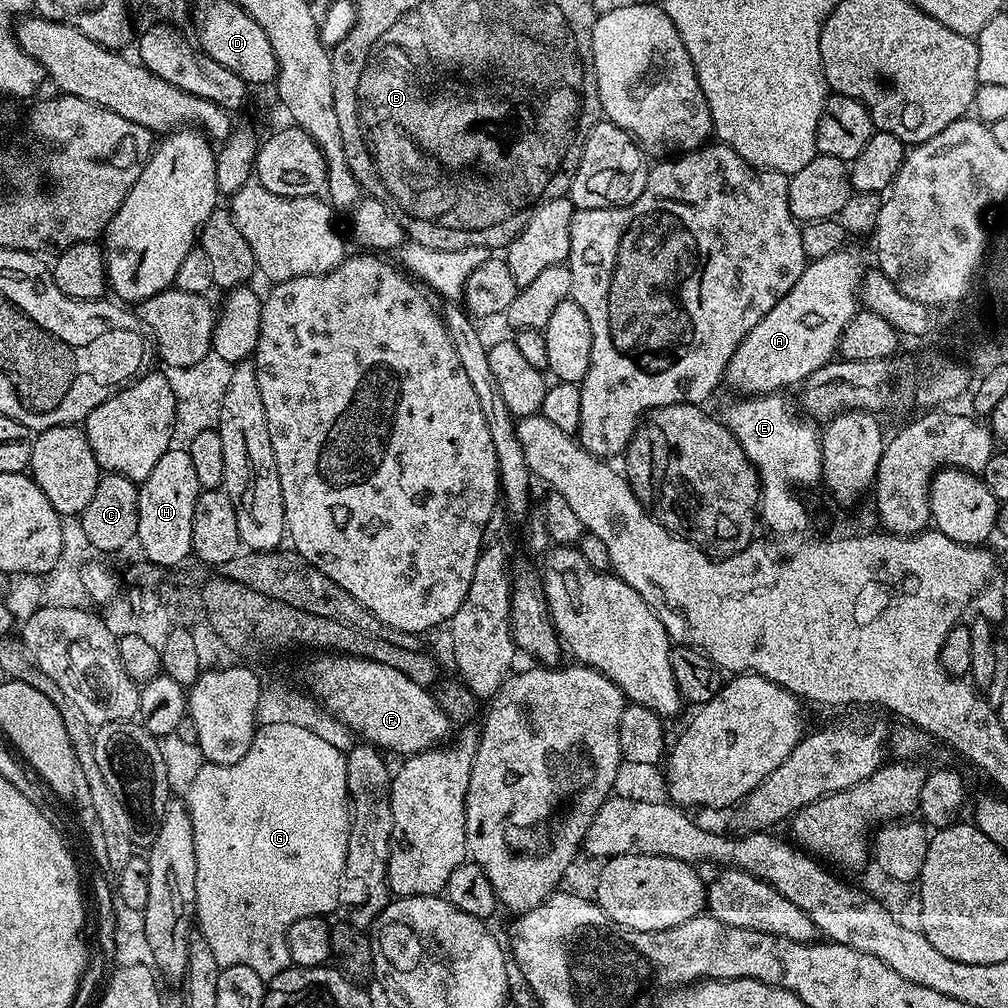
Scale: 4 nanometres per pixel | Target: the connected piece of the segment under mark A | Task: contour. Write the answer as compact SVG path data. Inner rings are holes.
M845 246L839 248L834 254L826 254L826 258L818 258L817 260L808 260L804 266L804 272L798 278L798 282L794 282L794 286L785 294L782 299L774 306L774 310L770 310L770 314L766 314L766 318L762 318L762 322L758 322L758 326L754 326L754 330L750 330L750 334L746 334L746 338L742 338L742 342L738 346L738 350L731 356L731 360L725 371L725 381L730 382L731 386L740 391L744 396L749 395L771 395L778 391L784 390L784 387L792 384L799 385L803 383L810 373L816 371L826 365L837 355L840 347L840 336L846 330L846 326L858 311L858 293L861 283L866 275L866 267L864 268L864 260L856 252L851 252L851 247Z

